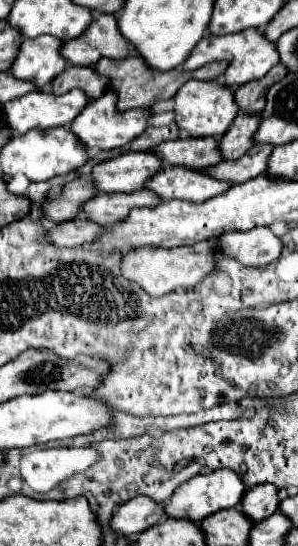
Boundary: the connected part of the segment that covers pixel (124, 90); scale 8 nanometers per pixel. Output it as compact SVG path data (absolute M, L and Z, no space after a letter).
M129 56L123 60L111 60L111 58L101 58L95 64L95 70L99 70L99 74L105 74L111 78L111 88L117 90L119 94L119 102L117 102L117 110L125 112L125 110L133 110L133 108L149 108L153 106L157 100L167 100L173 98L173 94L189 80L197 78L197 80L217 80L225 74L229 62L211 62L205 64L199 70L167 70L167 72L159 72L147 66L147 62L141 56Z

